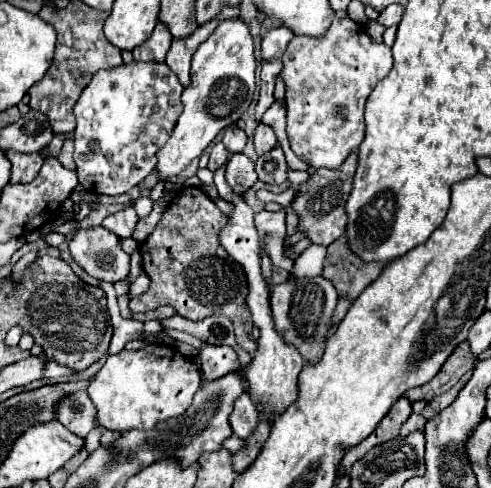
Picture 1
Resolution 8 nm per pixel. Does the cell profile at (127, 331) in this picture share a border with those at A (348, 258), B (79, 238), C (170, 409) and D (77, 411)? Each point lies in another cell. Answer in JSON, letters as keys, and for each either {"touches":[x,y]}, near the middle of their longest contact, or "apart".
{"A":"apart","B":{"touches":[106,282]},"C":{"touches":[117,352]},"D":"apart"}

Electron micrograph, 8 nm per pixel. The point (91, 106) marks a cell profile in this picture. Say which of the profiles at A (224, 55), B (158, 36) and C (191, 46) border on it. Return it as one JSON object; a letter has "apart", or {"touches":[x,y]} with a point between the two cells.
{"A":{"touches":[172,129]},"B":{"touches":[149,61]},"C":{"touches":[175,73]}}

